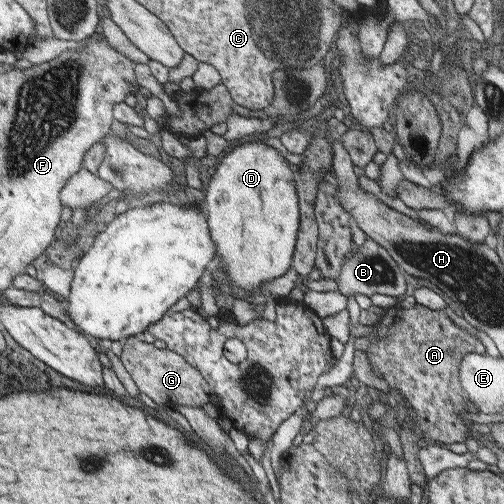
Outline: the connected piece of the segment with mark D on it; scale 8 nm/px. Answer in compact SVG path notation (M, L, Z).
M261 141L249 142L234 147L221 158L205 186L204 214L207 214L209 236L215 242L217 258L229 282L247 292L259 284L283 276L291 266L297 229L299 229L299 208L293 192L293 174L287 168L285 158L274 148Z

